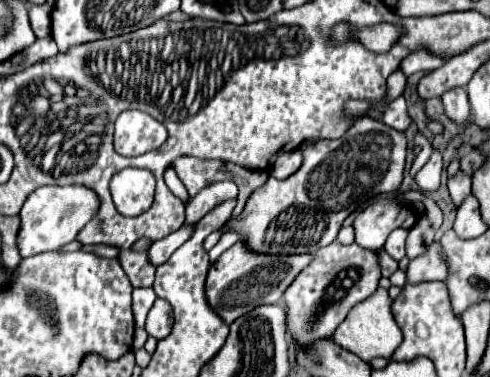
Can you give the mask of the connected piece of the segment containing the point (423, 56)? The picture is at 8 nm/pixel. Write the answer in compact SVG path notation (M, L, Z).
M417 50L417 52L409 54L409 56L403 60L403 74L405 74L405 76L411 76L411 74L415 74L415 72L419 72L419 70L431 72L431 70L435 70L435 68L441 68L441 64L443 64L443 60L437 58L437 56L433 56L431 52L427 52L427 50Z

